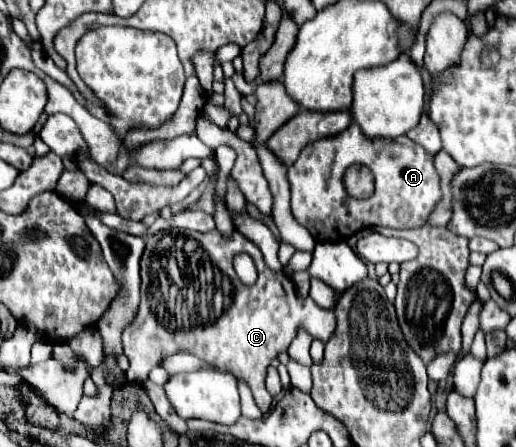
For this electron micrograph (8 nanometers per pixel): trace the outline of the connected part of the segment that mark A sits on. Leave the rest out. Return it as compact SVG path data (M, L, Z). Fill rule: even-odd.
M351 124L337 136L307 144L297 162L289 166L287 178L291 184L293 216L317 242L347 242L351 236L369 226L419 228L441 198L439 176L431 154L407 136L399 136L395 140L369 140L357 124ZM351 164L363 164L373 172L375 192L371 198L355 200L347 194L343 174Z

